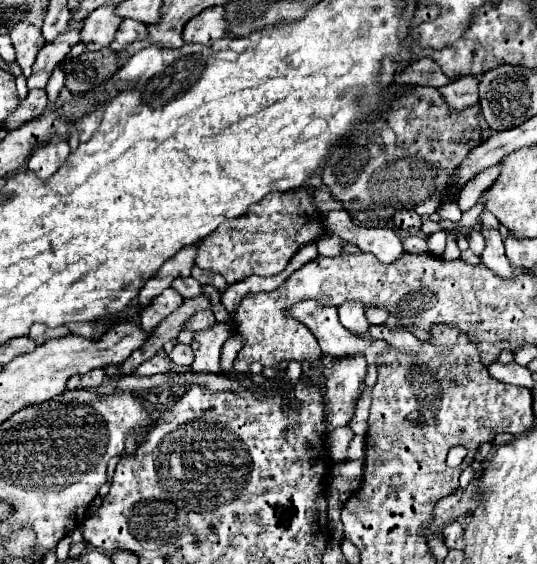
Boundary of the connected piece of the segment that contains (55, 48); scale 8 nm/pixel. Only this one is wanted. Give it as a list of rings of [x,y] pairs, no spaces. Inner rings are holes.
[[[68,30],[64,34],[60,34],[54,42],[48,42],[38,58],[36,58],[36,64],[32,68],[32,76],[28,78],[28,88],[44,88],[52,70],[66,58],[66,54],[72,50],[74,44],[80,42],[80,32],[78,30]]]

